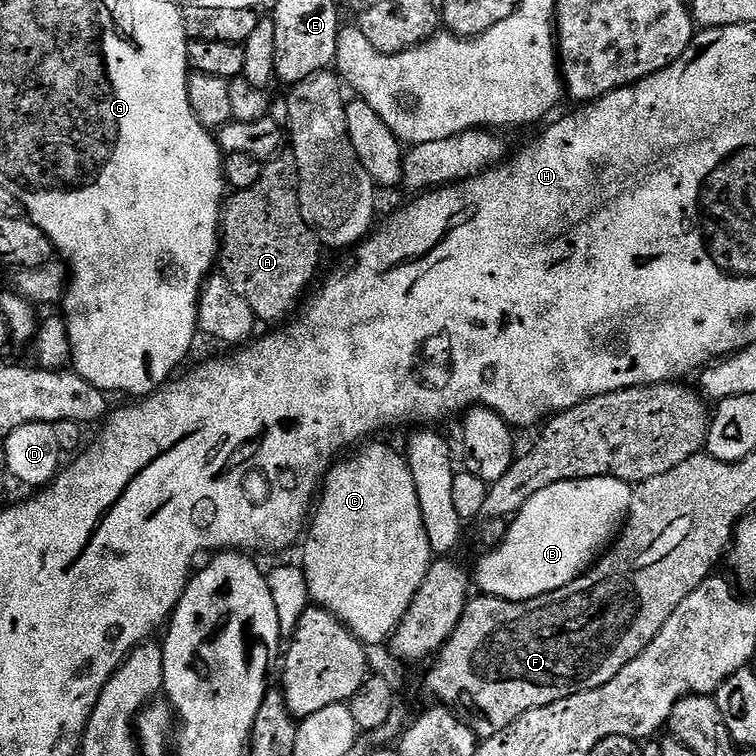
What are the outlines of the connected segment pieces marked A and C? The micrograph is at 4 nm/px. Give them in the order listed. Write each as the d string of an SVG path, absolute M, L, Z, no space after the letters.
M273 158L267 161L258 182L254 182L254 186L249 188L233 191L227 197L222 209L219 271L229 280L230 286L250 304L257 321L265 320L266 323L272 324L268 326L276 326L287 321L297 311L298 305L305 299L304 291L311 286L312 279L320 268L320 251L322 251L319 238L306 222L306 218L302 218L300 175L296 169L295 159L284 159Z
M376 442L365 443L356 450L361 452L353 451L344 458L349 460L341 459L333 463L324 477L322 491L310 520L310 531L306 536L308 545L304 548L302 561L311 599L327 612L333 612L365 646L387 645L391 641L392 632L420 593L434 559L432 547L426 538L426 526L422 522L418 490L414 486L407 459L384 444L372 443Z

